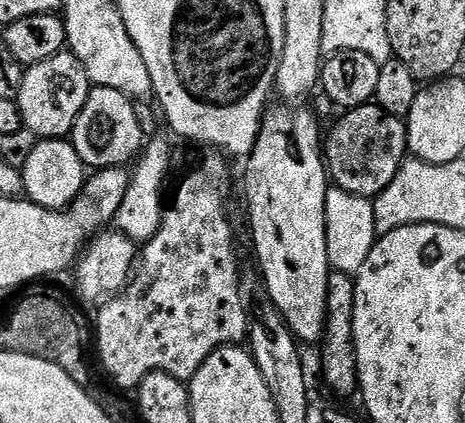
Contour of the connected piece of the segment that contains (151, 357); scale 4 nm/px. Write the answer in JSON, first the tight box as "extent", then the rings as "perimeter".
{"extent":[97,149,251,392],"perimeter":[[[210,149],[197,162],[197,167],[182,180],[177,186],[177,195],[173,198],[173,203],[166,205],[161,212],[161,227],[153,238],[148,239],[140,247],[133,277],[129,279],[128,286],[107,302],[100,303],[97,314],[97,354],[101,357],[101,366],[109,373],[109,378],[117,386],[129,392],[136,391],[143,379],[151,372],[158,370],[164,374],[170,374],[179,379],[180,382],[188,383],[199,372],[203,360],[211,356],[221,346],[232,346],[246,341],[251,321],[250,311],[245,311],[245,302],[241,299],[241,270],[237,267],[237,254],[233,251],[233,226],[229,223],[229,210],[225,205],[229,202],[229,162],[222,151]]]}

